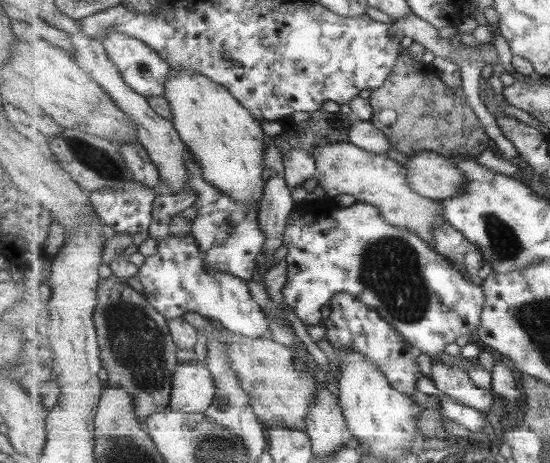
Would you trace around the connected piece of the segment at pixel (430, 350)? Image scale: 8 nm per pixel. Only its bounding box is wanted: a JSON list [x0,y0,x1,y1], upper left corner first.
[283,200,504,413]

